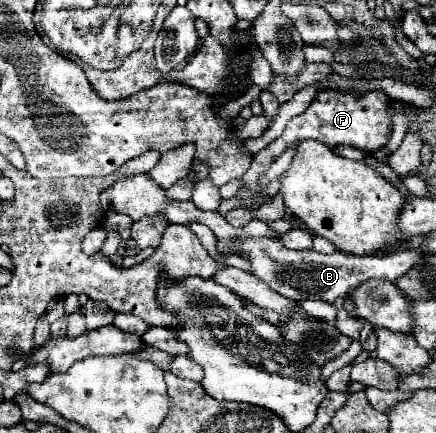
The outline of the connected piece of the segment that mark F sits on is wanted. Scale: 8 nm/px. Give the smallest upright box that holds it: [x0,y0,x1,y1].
[242,89,392,193]

